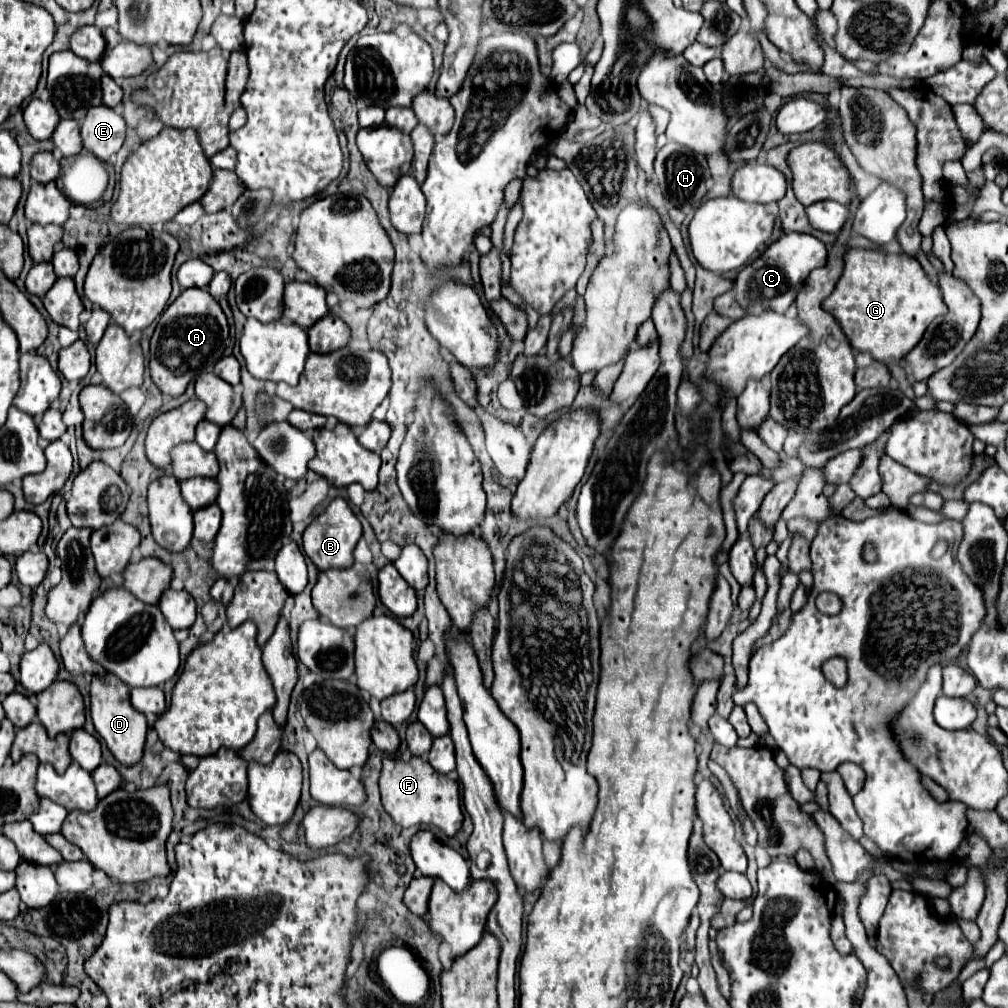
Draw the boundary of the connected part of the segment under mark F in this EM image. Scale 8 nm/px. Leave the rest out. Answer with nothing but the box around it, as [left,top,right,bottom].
[380,757,464,837]

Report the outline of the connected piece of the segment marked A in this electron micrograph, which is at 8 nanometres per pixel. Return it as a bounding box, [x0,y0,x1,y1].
[150,259,228,397]

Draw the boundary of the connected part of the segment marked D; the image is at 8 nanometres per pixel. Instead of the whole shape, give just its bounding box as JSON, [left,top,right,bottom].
[90,675,146,767]

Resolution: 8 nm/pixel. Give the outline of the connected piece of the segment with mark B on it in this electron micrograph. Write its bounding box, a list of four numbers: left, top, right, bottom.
[304,497,362,571]

